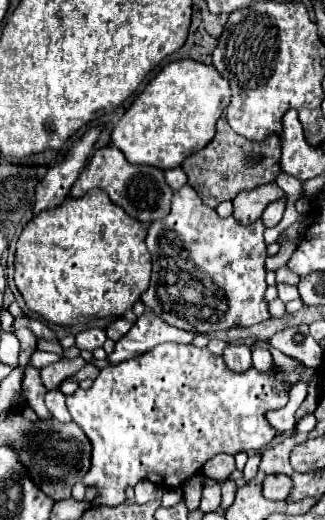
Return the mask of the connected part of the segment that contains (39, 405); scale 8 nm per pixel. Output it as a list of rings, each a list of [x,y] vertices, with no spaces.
[[[32,366],[26,368],[26,378],[24,378],[24,398],[26,402],[34,408],[34,412],[38,412],[38,418],[40,420],[50,420],[50,412],[44,404],[44,396],[46,396],[46,386],[40,378],[40,372]]]

